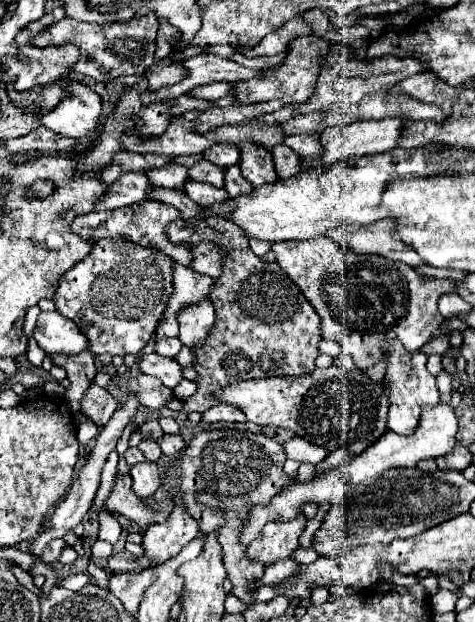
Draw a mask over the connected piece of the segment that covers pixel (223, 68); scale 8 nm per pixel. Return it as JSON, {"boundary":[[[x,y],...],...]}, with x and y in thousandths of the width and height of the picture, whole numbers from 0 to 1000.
{"boundary":[[[423,85],[415,92],[389,95],[385,105],[394,111],[394,124],[381,133],[360,137],[356,143],[343,140],[331,150],[318,150],[318,146],[301,150],[297,156],[301,169],[314,169],[322,162],[343,162],[356,156],[377,156],[385,150],[398,150],[406,140],[440,137],[448,130],[516,130],[554,117],[549,111],[524,111],[486,95],[457,92],[448,85]]]}

